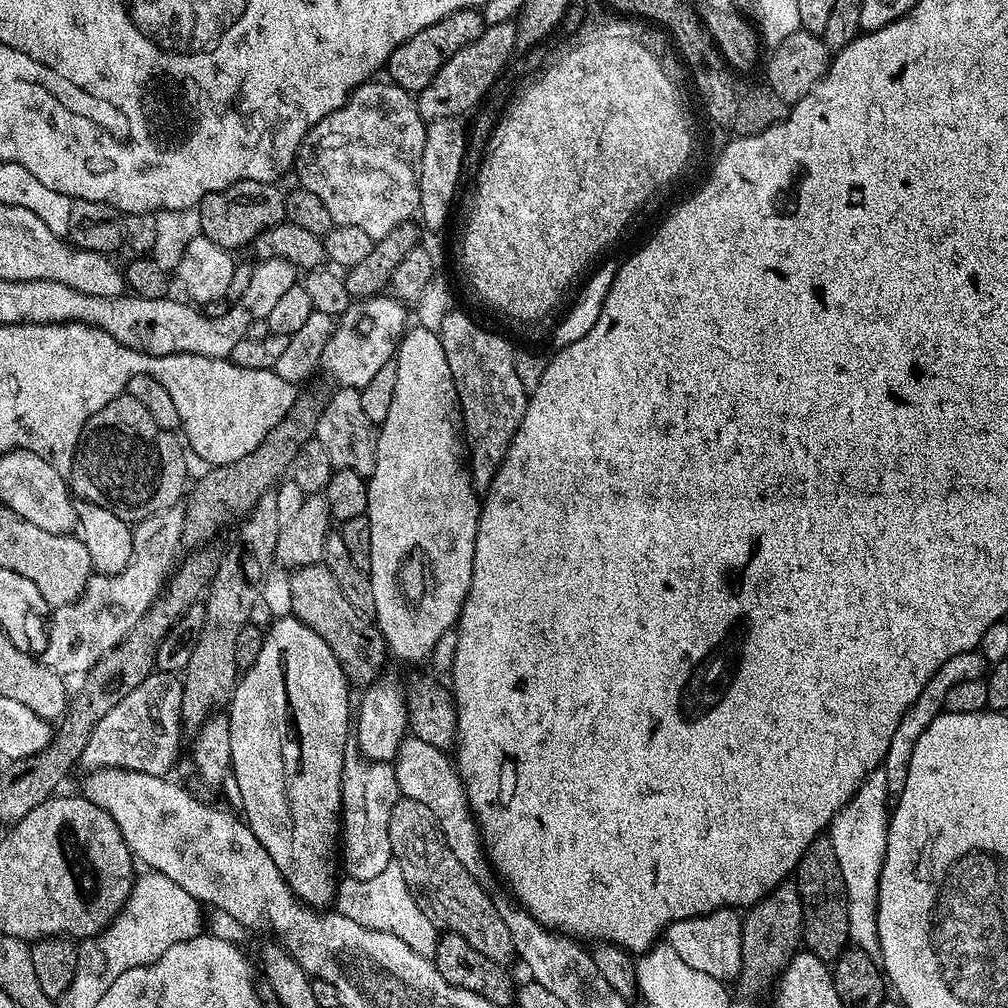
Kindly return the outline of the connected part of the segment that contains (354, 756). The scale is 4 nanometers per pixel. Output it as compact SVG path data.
M355 747L344 749L344 769L340 783L340 810L342 813L342 868L353 880L378 878L386 866L393 863L394 857L390 846L390 814L401 800L400 787L395 767L391 763L383 764L377 760L367 760Z

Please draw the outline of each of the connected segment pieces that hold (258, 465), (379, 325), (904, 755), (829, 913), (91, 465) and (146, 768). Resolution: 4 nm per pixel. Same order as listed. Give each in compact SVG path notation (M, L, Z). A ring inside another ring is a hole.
M301 391L294 406L290 406L286 418L282 418L282 422L278 422L278 426L274 426L274 430L270 430L270 434L266 434L266 438L262 438L262 442L258 442L258 446L254 446L254 450L250 450L246 458L209 467L208 473L193 488L191 485L184 508L185 545L204 546L215 541L212 539L219 534L220 528L227 524L235 525L242 517L251 513L262 494L281 483L282 477L291 469L294 458L298 458L298 450L302 450L302 446L306 446L306 442L315 437L325 399L325 393Z
M388 294L360 298L349 303L335 325L330 342L326 342L326 350L322 350L322 372L333 380L333 385L357 390L364 388L366 382L370 382L370 378L374 378L374 374L386 366L386 362L394 359L395 350L409 323L408 316L410 320L409 309Z
M978 650L954 654L954 658L942 662L942 666L936 671L934 678L930 678L930 682L926 682L926 686L922 690L922 694L918 694L914 706L910 706L910 710L906 710L902 722L898 722L898 730L894 730L894 738L890 738L890 750L886 750L886 758L882 767L888 771L888 779L893 789L899 790L904 787L904 774L910 770L910 754L914 754L914 746L918 742L918 738L922 738L922 730L926 730L926 726L930 726L930 722L934 722L934 718L944 711L946 690L950 690L950 686L958 686L958 682L985 679L989 667L988 661Z
M821 834L817 840L806 846L806 854L798 862L794 873L794 883L802 898L804 911L803 947L815 954L819 960L835 962L846 951L848 938L848 899L846 882L842 882L842 869L834 855L834 846L827 835Z
M127 394L118 395L106 402L106 406L102 406L102 410L98 410L98 414L86 422L78 438L76 453L72 457L70 492L73 497L93 503L94 506L102 506L103 510L110 510L122 520L139 522L181 503L186 492L184 479L188 476L184 452L186 456L185 445L178 439L176 432L162 430L135 398L130 398Z
M175 672L150 673L142 686L134 686L106 718L94 726L90 742L86 742L83 763L89 769L124 768L127 772L145 772L167 777L180 748L180 711L183 679Z

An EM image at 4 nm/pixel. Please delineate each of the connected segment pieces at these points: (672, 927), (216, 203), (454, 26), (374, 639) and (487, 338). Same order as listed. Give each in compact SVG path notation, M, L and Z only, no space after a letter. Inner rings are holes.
M720 908L705 916L686 918L668 925L666 943L686 962L686 966L694 966L694 970L702 970L702 974L710 974L710 978L721 982L735 981L740 975L742 966L742 934L740 926L742 916L731 908Z
M243 180L234 186L226 186L226 190L214 190L214 194L206 194L198 206L201 216L200 235L229 250L247 249L258 238L258 234L262 234L262 230L285 223L285 193L279 192L276 187L275 183Z
M463 8L454 14L446 14L446 18L426 26L426 30L418 30L414 38L402 42L402 46L392 51L386 65L387 79L399 88L405 88L407 92L415 94L422 91L430 86L434 74L442 70L444 63L454 54L458 54L462 46L473 44L483 34L485 27L483 15L475 8Z
M324 563L311 564L295 569L291 573L290 599L293 603L291 615L301 620L338 658L344 676L353 685L367 686L381 675L384 663L390 660L386 642L380 629L369 617L358 614L350 602L346 602L346 594L342 586L334 578L334 574Z
M453 310L446 314L439 330L442 350L446 350L446 362L450 362L450 374L454 378L456 398L460 402L462 435L466 441L466 463L472 474L472 483L477 489L487 489L494 474L500 469L514 434L526 414L529 393L525 392L518 370L514 370L516 352L496 332L479 328L464 312Z

